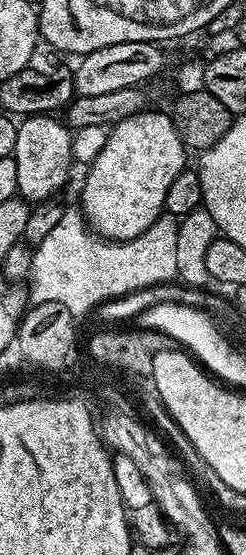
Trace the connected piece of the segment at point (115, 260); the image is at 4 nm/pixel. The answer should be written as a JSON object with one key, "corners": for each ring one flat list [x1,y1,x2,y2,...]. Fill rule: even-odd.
{"corners":[[66,209,63,217,52,227,51,233,42,243,32,248,33,264,27,278,27,299,30,304,58,303,67,308,75,317,81,317,109,299,130,295,160,283,172,283,178,278,175,263,175,241,178,238,179,219,176,215,163,213,139,237,134,239,103,239,85,221,77,209]]}

